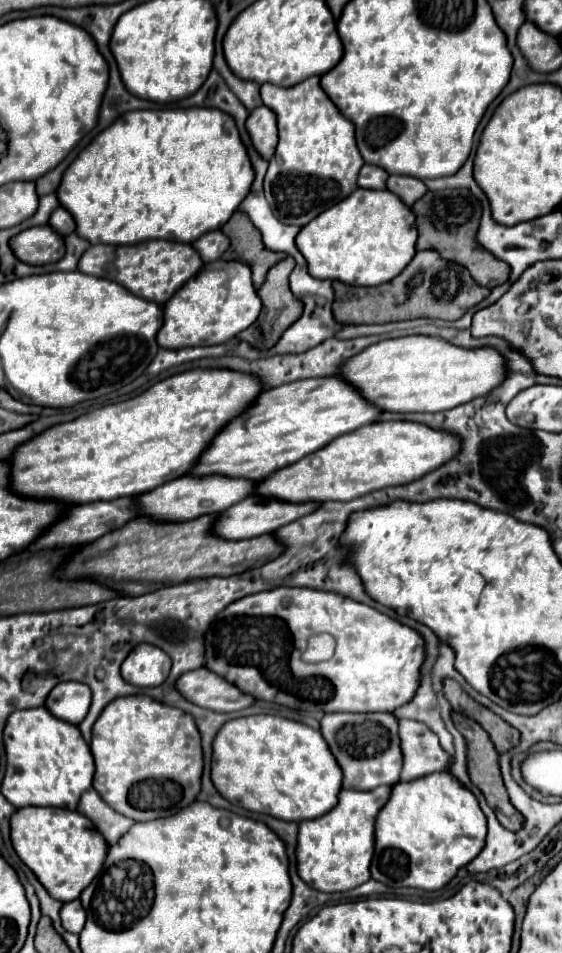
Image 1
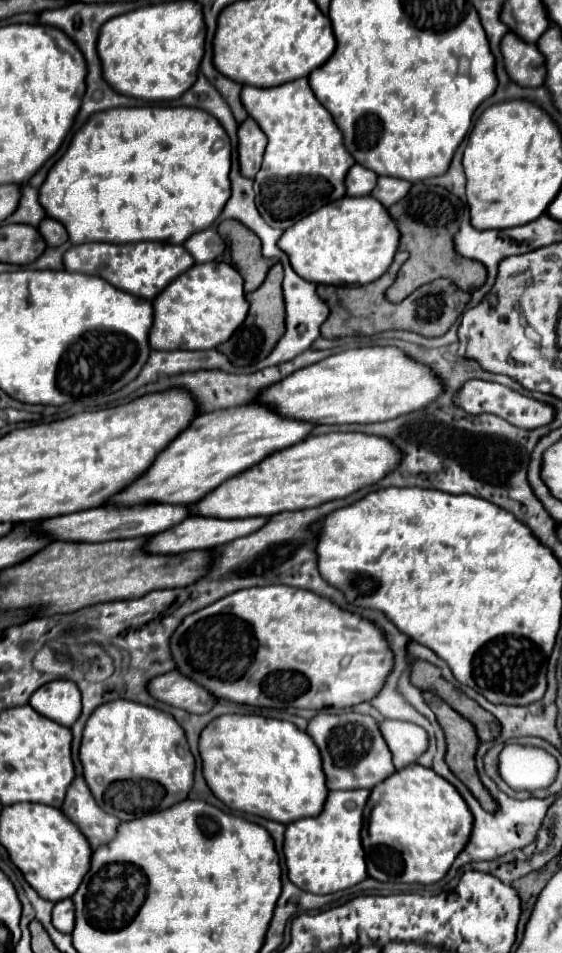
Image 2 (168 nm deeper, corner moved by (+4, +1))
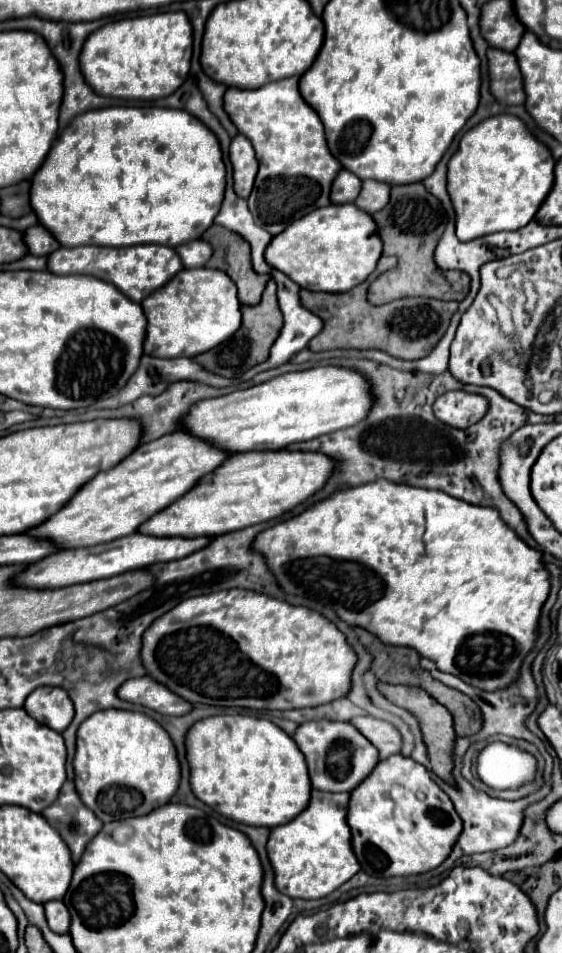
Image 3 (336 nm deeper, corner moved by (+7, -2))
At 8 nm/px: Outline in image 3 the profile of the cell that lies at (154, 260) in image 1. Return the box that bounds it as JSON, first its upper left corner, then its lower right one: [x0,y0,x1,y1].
[47,244,183,302]

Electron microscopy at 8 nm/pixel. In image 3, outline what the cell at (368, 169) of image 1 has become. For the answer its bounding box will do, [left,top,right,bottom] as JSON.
[331,170,361,204]

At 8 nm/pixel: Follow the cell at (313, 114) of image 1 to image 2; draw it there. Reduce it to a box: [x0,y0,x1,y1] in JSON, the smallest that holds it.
[242,77,356,229]

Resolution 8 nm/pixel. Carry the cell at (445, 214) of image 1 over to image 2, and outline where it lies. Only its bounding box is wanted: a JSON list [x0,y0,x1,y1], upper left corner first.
[386,183,488,303]

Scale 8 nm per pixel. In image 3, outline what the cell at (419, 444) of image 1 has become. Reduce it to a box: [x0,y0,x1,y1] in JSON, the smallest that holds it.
[137,452,335,536]

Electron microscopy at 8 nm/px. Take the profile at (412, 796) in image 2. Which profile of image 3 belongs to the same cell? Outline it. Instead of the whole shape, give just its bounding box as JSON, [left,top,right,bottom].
[347,754,461,876]

